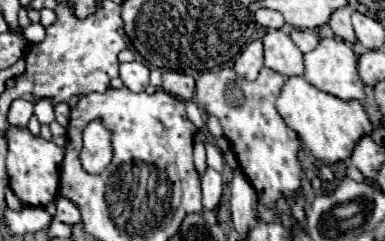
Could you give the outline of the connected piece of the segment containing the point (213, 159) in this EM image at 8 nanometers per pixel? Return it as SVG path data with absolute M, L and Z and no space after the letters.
M207 144L207 166L209 168L215 168L217 172L223 170L223 156L221 156L221 150L213 144Z

